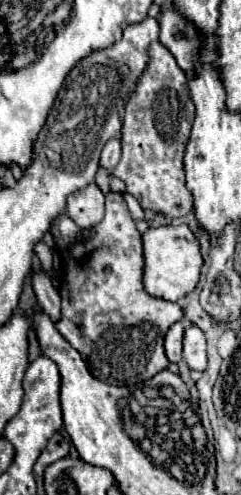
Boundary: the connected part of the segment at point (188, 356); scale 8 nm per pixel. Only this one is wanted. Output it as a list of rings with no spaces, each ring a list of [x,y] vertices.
[[[197,325],[185,327],[183,335],[183,359],[189,365],[189,369],[203,371],[207,367],[205,357],[205,335]]]

